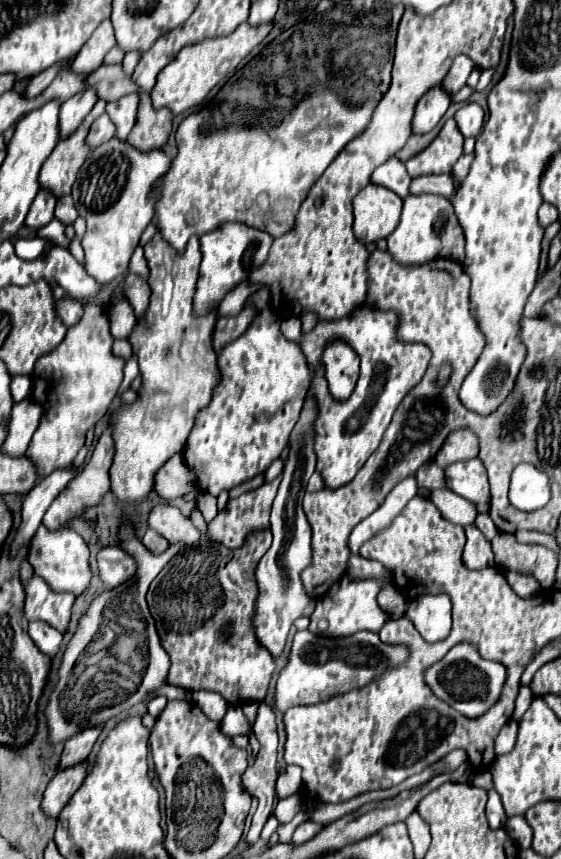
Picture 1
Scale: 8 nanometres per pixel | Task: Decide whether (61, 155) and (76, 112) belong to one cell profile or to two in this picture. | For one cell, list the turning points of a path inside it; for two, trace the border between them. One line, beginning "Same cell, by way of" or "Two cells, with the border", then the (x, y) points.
Two cells, with the border (61, 139), (69, 138), (76, 132), (99, 99)

